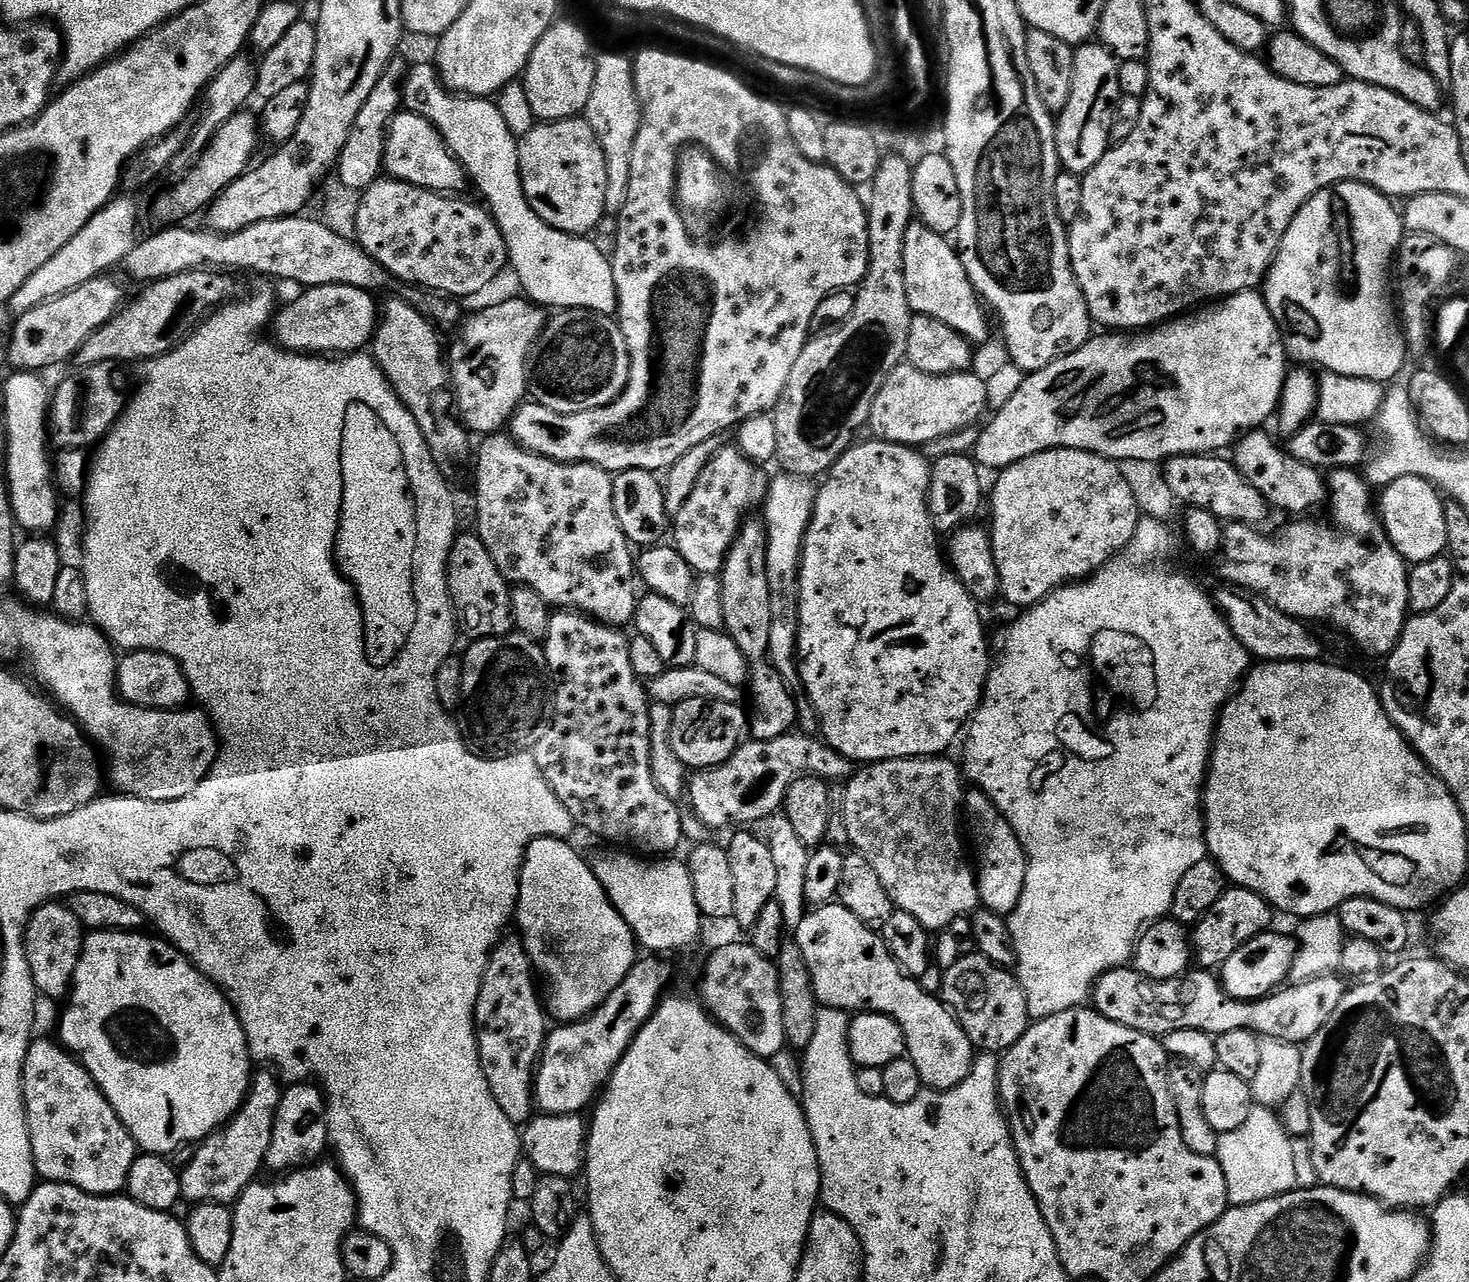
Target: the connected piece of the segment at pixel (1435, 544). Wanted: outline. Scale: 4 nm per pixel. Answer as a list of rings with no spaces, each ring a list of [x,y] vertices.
[[[1403,476],[1387,481],[1384,493],[1378,496],[1378,511],[1384,521],[1390,542],[1404,555],[1404,559],[1417,564],[1441,555],[1447,549],[1446,514],[1441,493],[1429,482],[1417,476]]]

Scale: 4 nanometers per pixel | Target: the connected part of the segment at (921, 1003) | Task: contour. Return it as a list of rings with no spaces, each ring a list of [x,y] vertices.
[[[833,902],[805,911],[794,939],[810,966],[816,999],[823,1007],[843,1008],[849,1014],[877,1012],[902,1026],[906,1055],[918,1066],[925,1089],[945,1092],[968,1077],[974,1049],[966,1030],[943,1000],[927,993],[919,979],[904,975],[877,929],[867,928],[850,910]]]

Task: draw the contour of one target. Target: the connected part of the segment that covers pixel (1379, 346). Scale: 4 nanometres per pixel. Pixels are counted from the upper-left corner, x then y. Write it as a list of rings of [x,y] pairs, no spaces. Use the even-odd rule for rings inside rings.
[[[1347,180],[1341,184],[1336,184],[1332,188],[1322,190],[1298,210],[1294,222],[1290,222],[1290,230],[1280,243],[1280,249],[1276,251],[1276,258],[1272,261],[1272,269],[1268,271],[1268,278],[1262,285],[1262,295],[1268,303],[1268,309],[1274,314],[1276,323],[1283,329],[1284,347],[1291,359],[1305,360],[1308,364],[1317,364],[1324,368],[1325,373],[1333,372],[1339,376],[1349,376],[1350,378],[1366,378],[1379,384],[1392,382],[1396,375],[1404,368],[1404,363],[1410,357],[1408,341],[1404,338],[1402,321],[1398,315],[1397,305],[1394,303],[1394,292],[1388,289],[1388,271],[1393,271],[1394,261],[1397,259],[1400,244],[1404,241],[1406,229],[1404,221],[1398,208],[1395,208],[1393,201],[1389,197],[1383,196],[1377,188],[1371,188],[1368,184],[1360,184],[1356,180]]]

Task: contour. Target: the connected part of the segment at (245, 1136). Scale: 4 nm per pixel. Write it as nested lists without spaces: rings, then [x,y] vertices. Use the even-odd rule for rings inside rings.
[[[257,1071],[252,1077],[252,1086],[248,1089],[248,1097],[244,1099],[242,1105],[235,1116],[222,1128],[209,1134],[207,1138],[199,1141],[196,1153],[192,1156],[192,1161],[180,1172],[180,1195],[185,1201],[189,1200],[189,1205],[200,1204],[224,1204],[231,1205],[239,1200],[245,1190],[257,1179],[256,1176],[265,1167],[264,1159],[270,1150],[270,1138],[274,1134],[274,1122],[278,1114],[278,1102],[282,1091],[282,1080],[275,1071]]]

